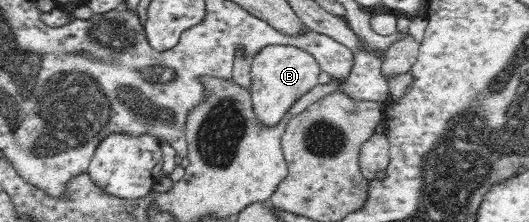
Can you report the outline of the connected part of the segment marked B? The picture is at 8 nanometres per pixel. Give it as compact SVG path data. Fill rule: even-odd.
M269 45L251 59L250 96L256 118L267 129L281 123L293 103L319 84L321 67L317 59L293 45Z

